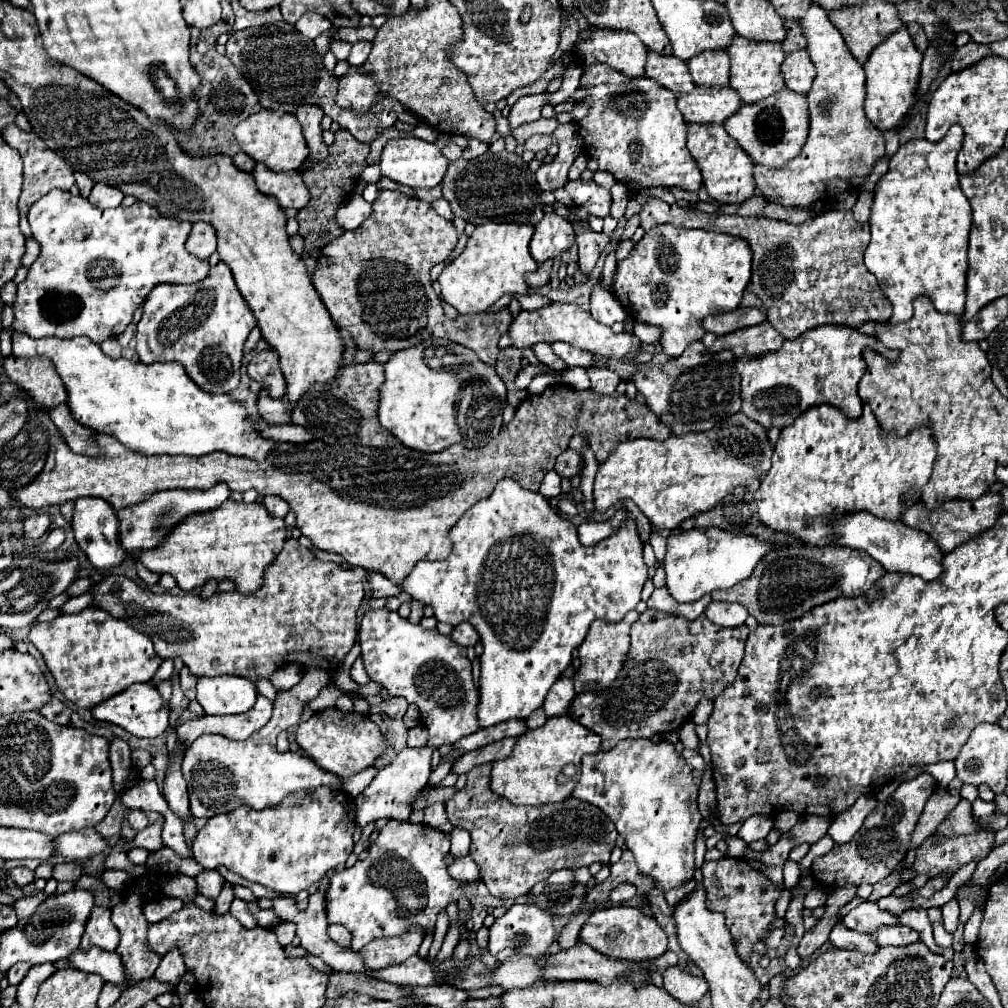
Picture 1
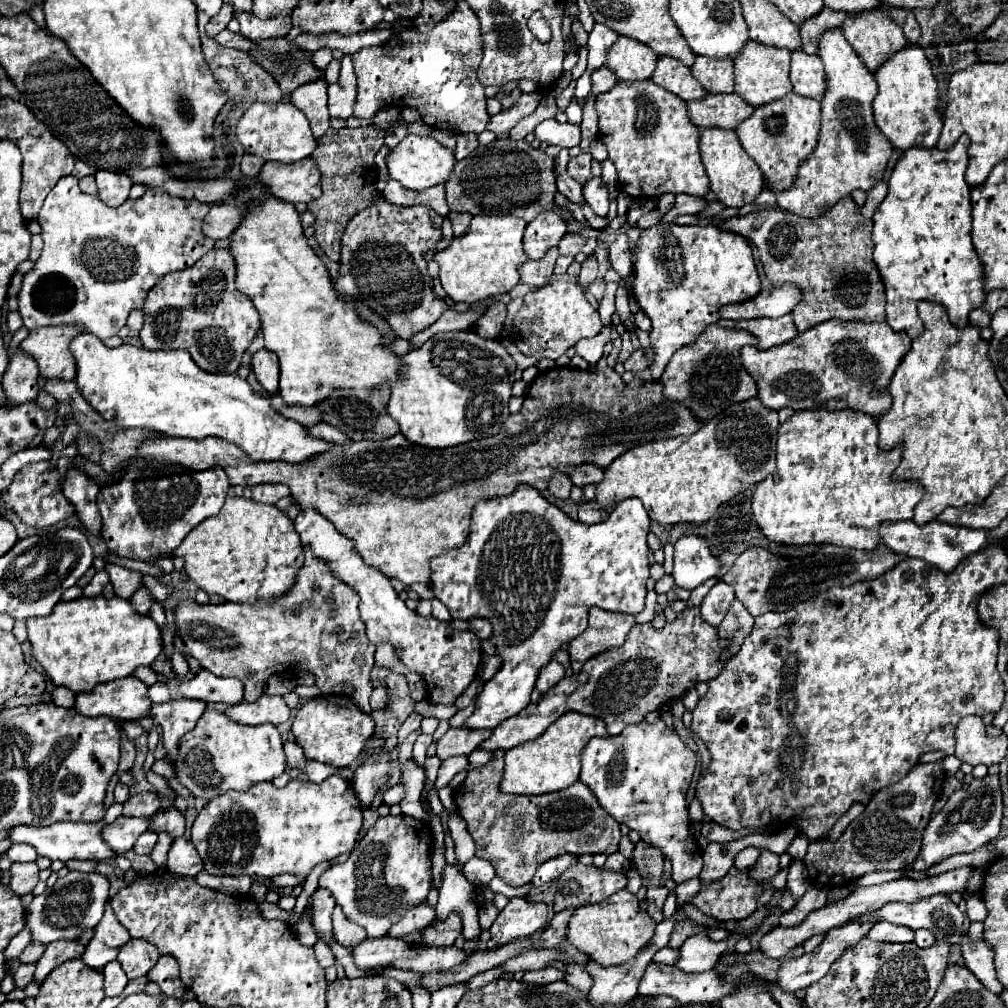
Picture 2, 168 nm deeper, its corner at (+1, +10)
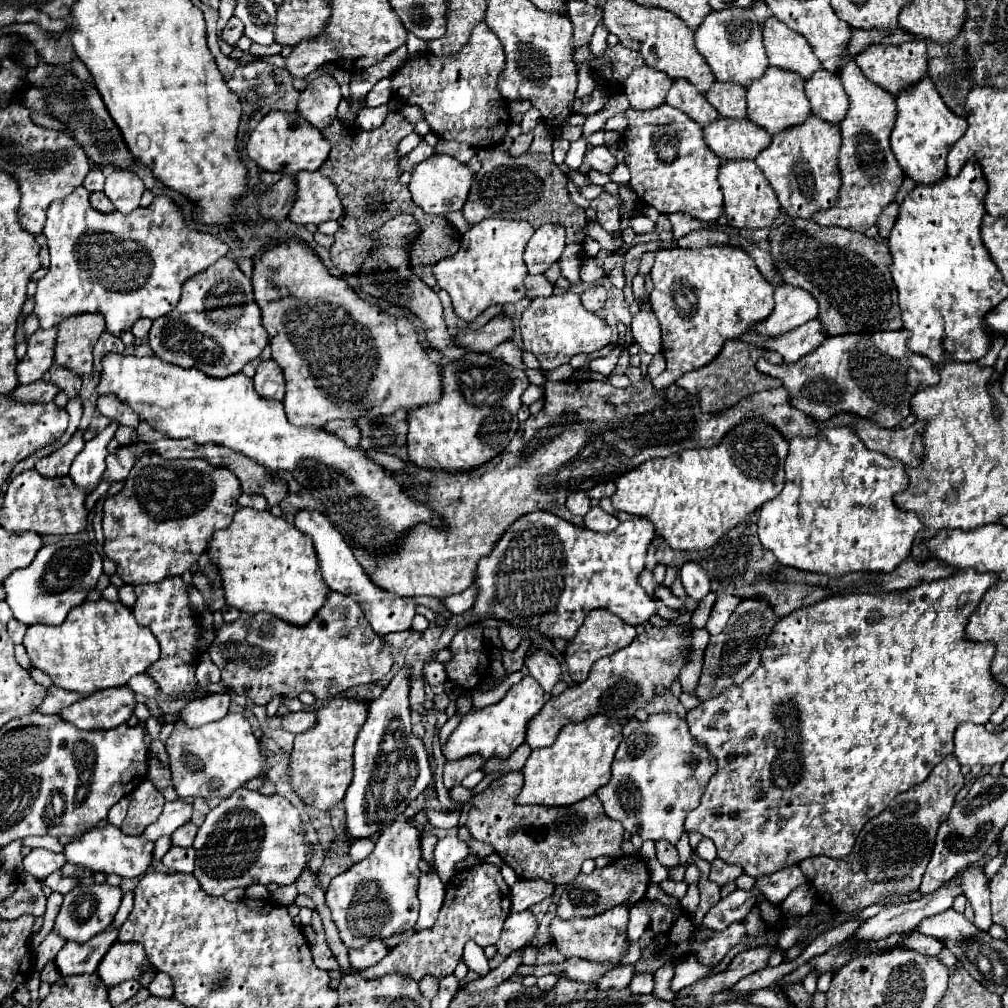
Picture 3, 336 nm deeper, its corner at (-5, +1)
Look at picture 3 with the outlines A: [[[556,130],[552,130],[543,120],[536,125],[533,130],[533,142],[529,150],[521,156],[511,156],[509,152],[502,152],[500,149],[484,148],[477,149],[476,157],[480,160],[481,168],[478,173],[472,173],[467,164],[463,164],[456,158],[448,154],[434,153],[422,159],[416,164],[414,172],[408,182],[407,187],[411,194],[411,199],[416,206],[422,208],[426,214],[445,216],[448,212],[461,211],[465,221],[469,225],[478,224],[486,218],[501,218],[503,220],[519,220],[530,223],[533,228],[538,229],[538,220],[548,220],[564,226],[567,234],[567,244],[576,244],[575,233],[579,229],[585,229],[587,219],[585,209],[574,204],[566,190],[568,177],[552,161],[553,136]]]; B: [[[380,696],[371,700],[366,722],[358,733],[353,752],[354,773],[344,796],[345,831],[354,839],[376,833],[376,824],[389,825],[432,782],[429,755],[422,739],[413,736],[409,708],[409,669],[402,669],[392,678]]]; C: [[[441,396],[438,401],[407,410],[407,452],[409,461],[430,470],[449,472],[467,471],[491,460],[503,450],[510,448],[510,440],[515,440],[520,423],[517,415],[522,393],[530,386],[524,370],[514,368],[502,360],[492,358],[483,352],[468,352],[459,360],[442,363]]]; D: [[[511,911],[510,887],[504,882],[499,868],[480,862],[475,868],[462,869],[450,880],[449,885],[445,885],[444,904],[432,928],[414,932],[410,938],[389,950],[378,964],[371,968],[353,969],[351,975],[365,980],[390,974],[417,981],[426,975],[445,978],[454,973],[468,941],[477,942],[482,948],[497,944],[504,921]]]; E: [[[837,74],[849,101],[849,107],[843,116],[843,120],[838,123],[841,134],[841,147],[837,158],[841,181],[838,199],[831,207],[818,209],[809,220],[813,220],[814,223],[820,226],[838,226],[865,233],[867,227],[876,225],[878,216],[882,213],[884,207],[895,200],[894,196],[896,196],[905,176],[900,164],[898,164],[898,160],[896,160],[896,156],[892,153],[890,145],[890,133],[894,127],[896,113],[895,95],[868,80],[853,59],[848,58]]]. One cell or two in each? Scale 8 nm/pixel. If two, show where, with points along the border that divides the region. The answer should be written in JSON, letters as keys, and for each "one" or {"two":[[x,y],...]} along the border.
{"A":{"two":[[475,173],[471,179],[467,196],[461,205],[461,210]]},"B":"one","C":"one","D":"one","E":"one"}

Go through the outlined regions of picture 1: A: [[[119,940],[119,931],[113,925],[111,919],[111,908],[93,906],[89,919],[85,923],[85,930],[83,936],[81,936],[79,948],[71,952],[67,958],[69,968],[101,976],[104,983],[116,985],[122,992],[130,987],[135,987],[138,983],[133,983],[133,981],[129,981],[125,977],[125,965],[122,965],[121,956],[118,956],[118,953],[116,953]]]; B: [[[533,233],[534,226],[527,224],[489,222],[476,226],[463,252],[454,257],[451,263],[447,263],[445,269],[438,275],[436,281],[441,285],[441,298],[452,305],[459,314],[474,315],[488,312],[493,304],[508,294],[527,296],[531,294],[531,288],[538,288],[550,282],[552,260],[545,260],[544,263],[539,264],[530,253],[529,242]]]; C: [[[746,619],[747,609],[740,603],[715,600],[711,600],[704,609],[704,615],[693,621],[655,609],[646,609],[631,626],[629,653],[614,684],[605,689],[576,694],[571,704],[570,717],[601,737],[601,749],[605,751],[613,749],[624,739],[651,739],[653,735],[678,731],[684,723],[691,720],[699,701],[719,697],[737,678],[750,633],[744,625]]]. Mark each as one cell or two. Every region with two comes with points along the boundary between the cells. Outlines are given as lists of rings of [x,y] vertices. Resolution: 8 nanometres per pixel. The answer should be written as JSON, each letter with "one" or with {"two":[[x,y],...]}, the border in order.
{"A":{"two":[[77,948],[85,949],[95,946],[115,951]]},"B":{"two":[[539,264],[534,270],[524,275],[524,281],[530,288]]},"C":{"two":[[704,615],[720,626],[731,627],[743,624]]}}

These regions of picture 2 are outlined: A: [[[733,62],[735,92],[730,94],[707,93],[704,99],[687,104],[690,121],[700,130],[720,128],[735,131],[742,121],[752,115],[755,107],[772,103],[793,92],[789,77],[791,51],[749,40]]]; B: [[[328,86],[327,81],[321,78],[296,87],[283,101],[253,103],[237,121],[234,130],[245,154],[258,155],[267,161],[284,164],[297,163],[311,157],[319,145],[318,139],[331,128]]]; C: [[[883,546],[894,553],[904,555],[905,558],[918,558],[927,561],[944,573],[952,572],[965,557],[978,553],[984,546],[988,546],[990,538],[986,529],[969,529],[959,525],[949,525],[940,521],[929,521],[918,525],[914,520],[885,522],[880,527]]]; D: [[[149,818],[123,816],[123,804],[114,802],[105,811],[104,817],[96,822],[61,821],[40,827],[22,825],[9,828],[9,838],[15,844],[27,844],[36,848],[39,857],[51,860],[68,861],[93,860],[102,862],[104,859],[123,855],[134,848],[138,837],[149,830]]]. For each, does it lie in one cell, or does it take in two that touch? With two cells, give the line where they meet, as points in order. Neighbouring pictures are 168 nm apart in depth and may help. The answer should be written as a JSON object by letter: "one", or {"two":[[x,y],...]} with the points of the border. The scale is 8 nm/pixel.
{"A":{"two":[[735,92],[745,100],[754,107]]},"B":{"two":[[286,99],[305,116],[311,133],[317,140]]},"C":"one","D":{"two":[[122,816],[118,816],[110,822],[101,832],[103,840],[117,854]]}}

